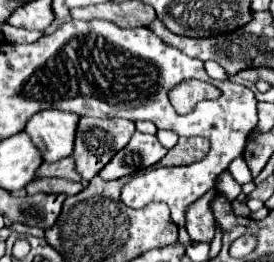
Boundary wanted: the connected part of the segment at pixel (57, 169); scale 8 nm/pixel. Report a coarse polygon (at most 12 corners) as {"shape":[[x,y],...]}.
{"shape":[[73,158],[45,162],[37,176],[57,176],[81,182]]}

